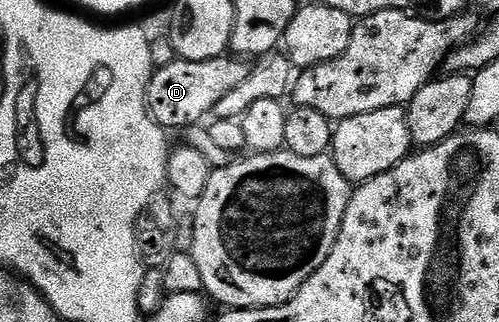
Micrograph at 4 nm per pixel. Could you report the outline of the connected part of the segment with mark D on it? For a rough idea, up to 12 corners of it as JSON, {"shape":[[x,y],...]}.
{"shape":[[232,55],[176,61],[148,84],[166,131],[196,127],[248,78]]}

